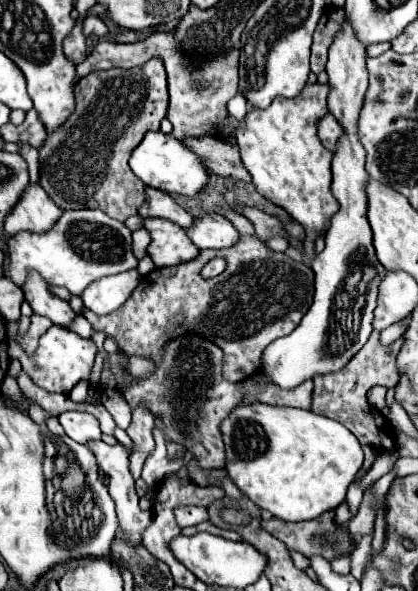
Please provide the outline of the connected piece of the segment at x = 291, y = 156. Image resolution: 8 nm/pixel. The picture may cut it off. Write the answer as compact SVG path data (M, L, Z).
M321 84L305 86L305 90L299 94L299 98L291 98L291 100L275 98L267 110L251 108L245 118L245 130L237 130L237 144L239 144L241 160L243 160L243 166L247 168L247 172L253 176L251 182L253 182L255 190L263 198L273 202L275 206L283 208L295 222L299 222L303 226L303 230L305 230L303 246L305 246L305 252L309 254L307 258L313 258L313 244L315 244L317 236L325 234L325 230L331 224L333 214L339 210L339 204L331 194L333 152L323 148L317 138L317 122L321 116L327 114L327 94L329 94L327 84L325 86L321 86Z

